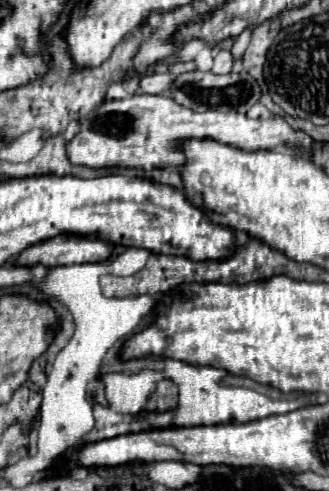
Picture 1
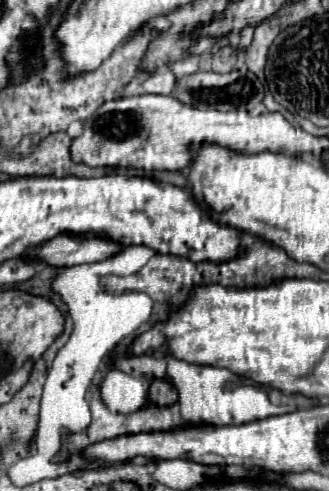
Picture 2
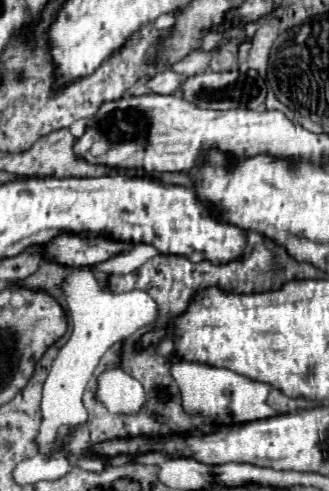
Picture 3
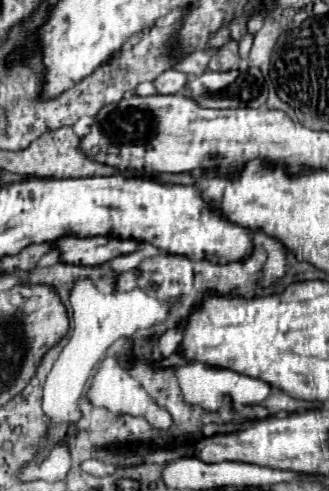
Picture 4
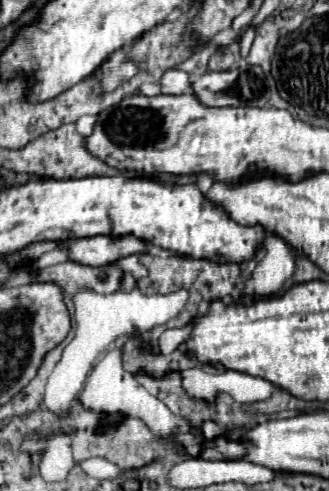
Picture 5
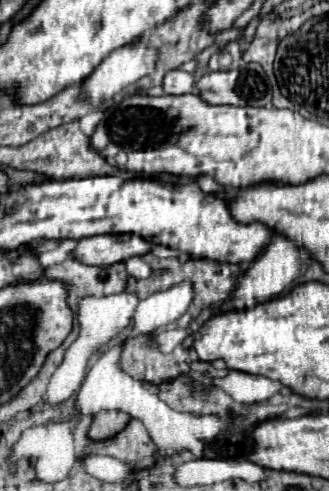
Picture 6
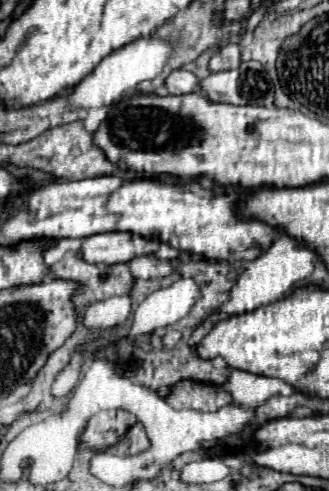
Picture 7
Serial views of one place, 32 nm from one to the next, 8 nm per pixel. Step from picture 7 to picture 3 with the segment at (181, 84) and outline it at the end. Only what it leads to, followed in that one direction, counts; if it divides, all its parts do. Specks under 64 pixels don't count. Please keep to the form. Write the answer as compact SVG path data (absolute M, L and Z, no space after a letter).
M168 68L168 70L152 76L152 78L146 82L146 86L148 86L150 92L154 92L154 94L172 94L172 92L178 90L180 82L182 82L180 76L174 74L174 72Z

